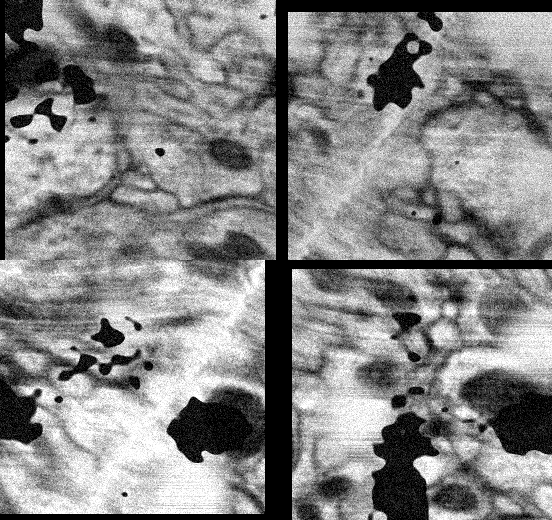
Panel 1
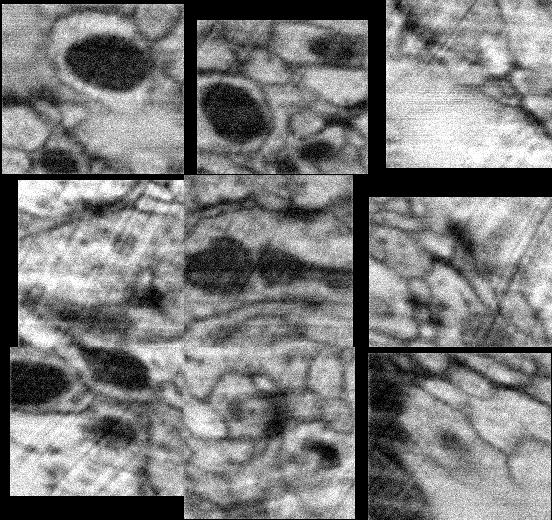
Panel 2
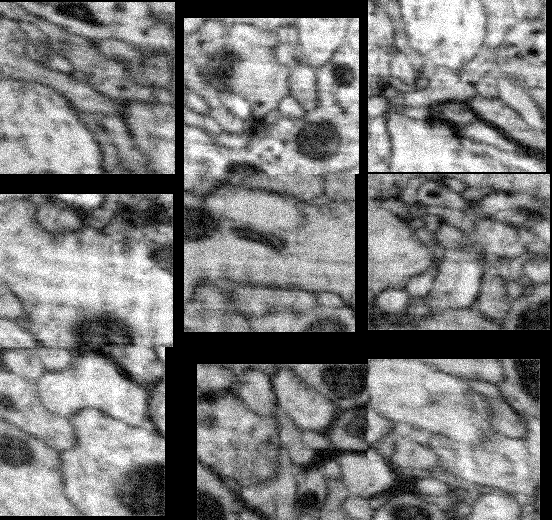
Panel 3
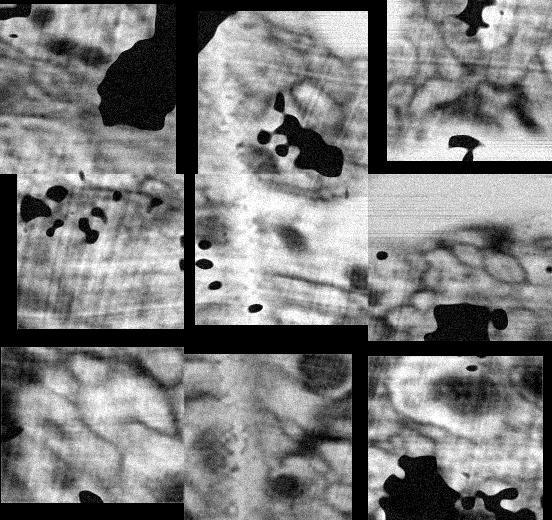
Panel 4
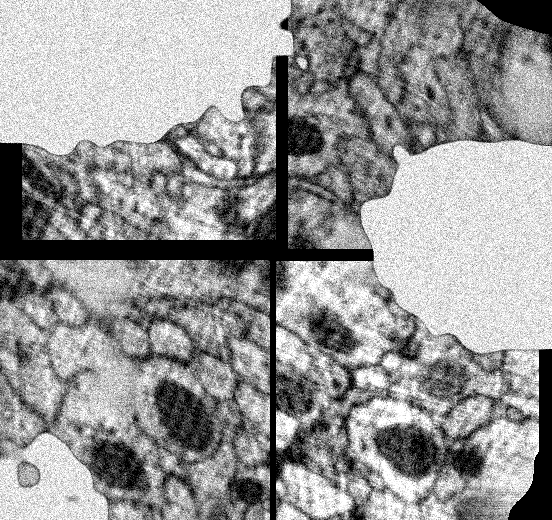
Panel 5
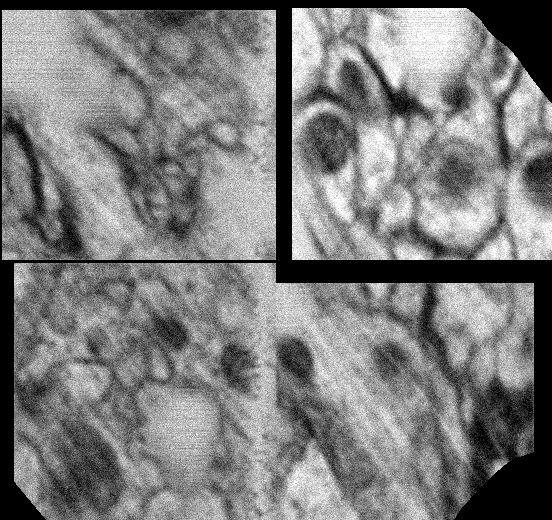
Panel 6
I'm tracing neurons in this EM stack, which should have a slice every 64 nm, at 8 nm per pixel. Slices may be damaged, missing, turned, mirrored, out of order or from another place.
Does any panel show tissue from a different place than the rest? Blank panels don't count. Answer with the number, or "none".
none

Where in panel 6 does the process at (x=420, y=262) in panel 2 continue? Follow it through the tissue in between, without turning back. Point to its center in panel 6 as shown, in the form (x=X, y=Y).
(x=186, y=204)

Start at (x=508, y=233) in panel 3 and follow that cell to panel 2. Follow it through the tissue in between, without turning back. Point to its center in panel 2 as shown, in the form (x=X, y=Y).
(x=516, y=310)

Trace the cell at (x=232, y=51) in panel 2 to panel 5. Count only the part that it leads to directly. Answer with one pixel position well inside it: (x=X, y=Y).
(x=165, y=338)

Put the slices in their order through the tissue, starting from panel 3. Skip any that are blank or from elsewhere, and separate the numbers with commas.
3, 6, 4, 5, 1, 2

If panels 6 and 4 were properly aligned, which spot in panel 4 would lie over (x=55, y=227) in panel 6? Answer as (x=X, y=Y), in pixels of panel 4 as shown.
(x=490, y=106)

